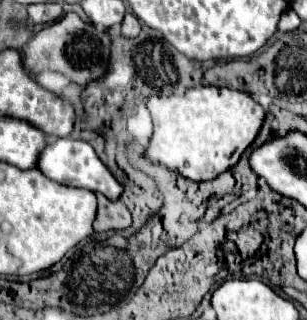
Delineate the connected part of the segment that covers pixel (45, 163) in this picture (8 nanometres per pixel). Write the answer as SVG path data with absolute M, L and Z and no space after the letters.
M69 137L49 139L45 149L41 151L41 155L37 159L37 167L51 181L57 181L57 183L69 185L69 187L83 187L83 189L89 189L95 193L103 193L109 199L119 199L119 195L123 191L123 187L117 183L117 179L109 173L109 169L95 155L93 147L85 141L75 141Z

